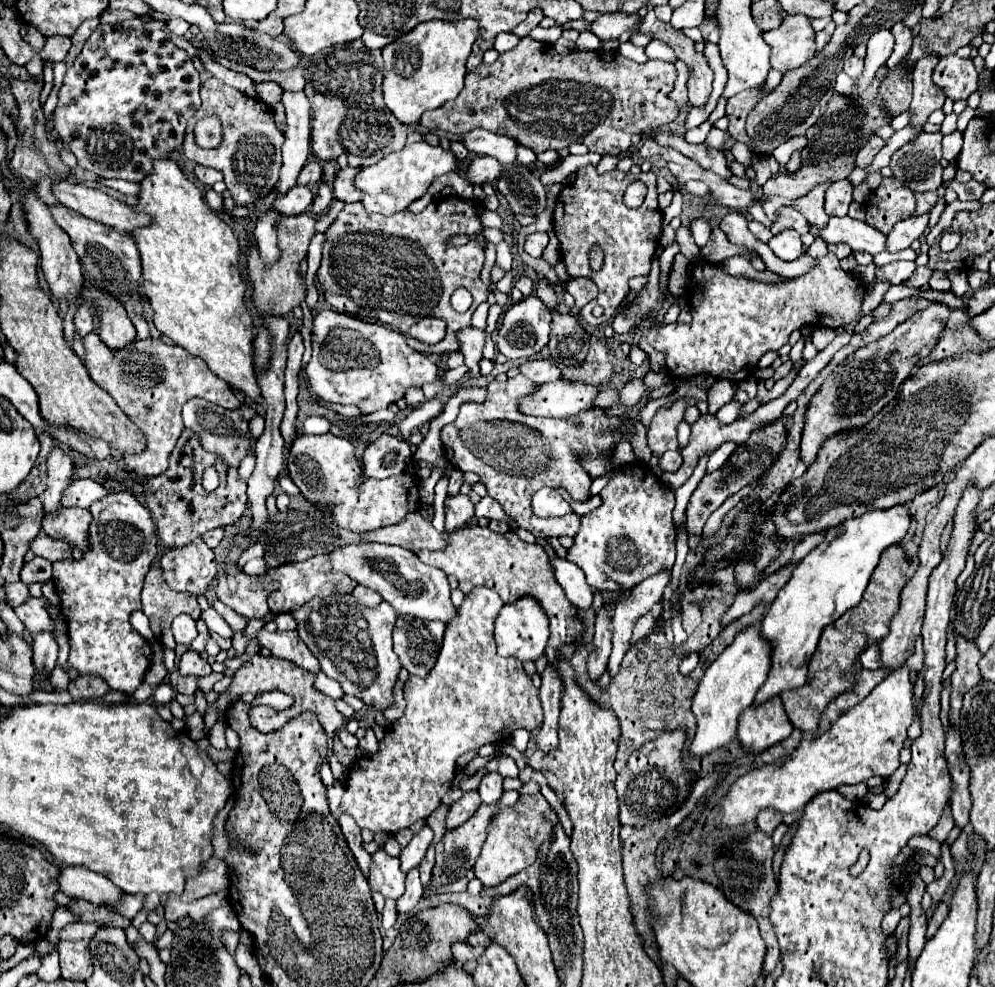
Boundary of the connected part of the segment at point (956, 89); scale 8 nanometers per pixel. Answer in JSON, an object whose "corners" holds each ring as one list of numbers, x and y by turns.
{"corners":[[948,54,940,58,934,68,932,80,950,100,966,100,972,92,978,90,978,76,970,58,960,58]]}

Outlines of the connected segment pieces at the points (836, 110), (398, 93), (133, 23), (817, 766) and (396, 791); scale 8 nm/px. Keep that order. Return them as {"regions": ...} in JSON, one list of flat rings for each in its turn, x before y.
{"regions":[[[886,66,882,70,878,70,876,80,868,86,868,90,864,94,856,94,854,98,844,98,844,96,836,94,828,102,826,112,820,116,820,122,816,122,806,132,808,146,802,150,800,172,786,174,786,172,780,170,776,176,772,176,762,186,764,198,782,196,782,198,788,198,788,200,796,200,796,198,804,196,808,190,812,190,814,186,818,186,826,180,844,180,854,170,854,158,856,158,858,148,862,148,874,136,874,130,878,126,884,126,884,124,890,122,890,118,882,110,882,102,878,100,878,88,880,88,880,82,884,80,886,72,888,72]],[[428,20,418,24,410,34,398,38,382,50,384,56,384,84,382,96,388,110,406,126,420,122,420,116,428,110,440,108,444,102,454,100,464,88,466,58,472,44,478,38,476,20]],[[132,18,118,24,100,24,86,40,74,64,66,70,54,110,54,130,60,142,76,156,80,168,102,178,142,182,142,178,152,172,154,158,166,158,182,146,186,122,200,108,198,92,198,70,184,50,168,42,162,32,162,22]],[[900,666,892,674,888,674,874,690,868,694,860,704,854,708,846,710,832,726,828,732,820,734,812,742,800,742,800,746,788,756,780,758,780,762,772,764,762,764,760,768,754,768,752,772,744,774,734,782,730,788,728,796,722,800,722,804,712,810,708,822,706,822,706,832,710,832,714,826,742,826,750,824,756,820,756,814,764,808,776,808,782,814,794,814,800,812,812,796,824,790,834,790,840,784,860,784,866,782,872,776,882,776,884,780,894,774,894,770,900,766,900,750,904,748,906,742,906,728,912,724,912,714,914,704,912,704,912,682,910,682,910,670,908,666]],[[476,586,466,594,458,614,446,624,444,642,434,668,426,678,410,675,404,684,406,708,378,742,378,752,360,758,348,772,346,792,342,796,340,810,348,812,360,828,368,828,378,834,396,834,410,828,416,820,428,818,438,806,442,796,452,788,456,776,456,760,468,750,478,750,484,744,500,744,510,738,518,728,536,730,542,724,542,704,538,688,532,686,530,676,524,672,522,662,514,658,502,658,496,654,494,644,494,618,504,606,502,598,484,586]]]}

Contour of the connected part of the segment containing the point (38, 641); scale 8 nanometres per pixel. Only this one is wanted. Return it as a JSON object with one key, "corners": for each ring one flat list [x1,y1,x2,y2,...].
{"corners":[[34,634,32,636,32,650,34,650,34,666,36,670,50,674,56,666,58,658,58,644,52,634]]}

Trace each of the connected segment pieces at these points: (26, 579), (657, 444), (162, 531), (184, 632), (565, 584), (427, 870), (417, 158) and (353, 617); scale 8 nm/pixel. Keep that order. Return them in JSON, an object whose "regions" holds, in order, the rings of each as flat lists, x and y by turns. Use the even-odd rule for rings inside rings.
{"regions":[[[34,558,30,562,26,562,20,570,20,580,24,584,32,584,32,582,48,582,52,578,52,562,44,560,44,558]],[[674,402,668,410,658,410,652,418,650,430,648,430,648,448,654,454,664,454,666,450,678,450,676,430,682,422,684,414,684,402]],[[188,428,182,432,170,456,168,470,160,476,150,478,144,486,144,492,146,492,148,510,154,516,158,538,164,548,190,544,192,540,200,538,204,532,212,528,234,524,242,516,248,502,246,482,238,478,238,470,228,466,222,458,216,458,216,454,208,454,200,446,200,438,196,438,196,434],[208,466,214,466,220,474,220,486,214,492,206,492,202,488,202,472]],[[176,616,172,622,172,632,174,632,176,644,184,644,184,646,190,646,190,642,198,636,196,622,188,616]],[[558,556,550,558,550,566,552,566,556,582,564,588,566,598,576,608,590,608,594,594,592,594,592,588,586,584,584,572,576,564]],[[431,844,430,848,428,848,426,856,424,856,422,862,420,862,420,868,418,868,418,872,420,872,420,880,422,880,422,884,424,884,424,886,430,882,430,876,432,876,432,868,434,868,433,844]],[[416,142,406,144,400,152,384,156,374,166,362,168,354,178,354,186,364,192,364,198,360,202,364,204,364,208,368,208,368,212,392,216,396,212,406,210,414,200,422,198,422,194,428,190,436,176,454,172,456,168,458,162,450,150,442,150,440,146,430,146,426,142]],[[340,594,312,598,312,602,306,602,300,610,290,614,296,620,298,636,312,654,316,654,322,672,340,682,346,694,360,698,376,710,386,710,392,704,392,686,396,684,402,666,392,650,392,628,398,614,392,606,388,606,388,602,368,608,354,602,352,594]]]}

